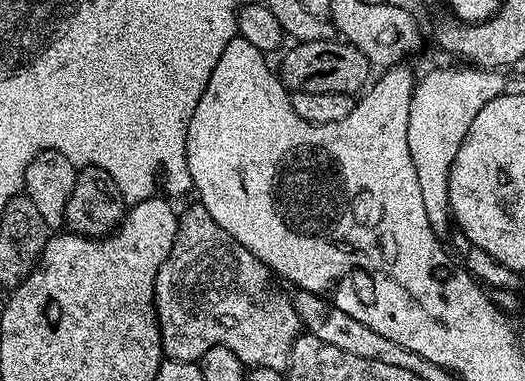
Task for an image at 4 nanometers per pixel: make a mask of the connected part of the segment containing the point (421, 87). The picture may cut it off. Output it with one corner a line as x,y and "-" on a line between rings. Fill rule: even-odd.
465,67
455,69
433,69
425,78
420,78
413,91
411,115
407,123
407,143
411,151
411,159
415,163
415,171
419,175
419,192
423,195
423,207
427,210
427,220
431,223
431,231
439,235
448,234
451,228
451,210
449,207
449,176
451,163
455,163
455,155
467,135
465,129

